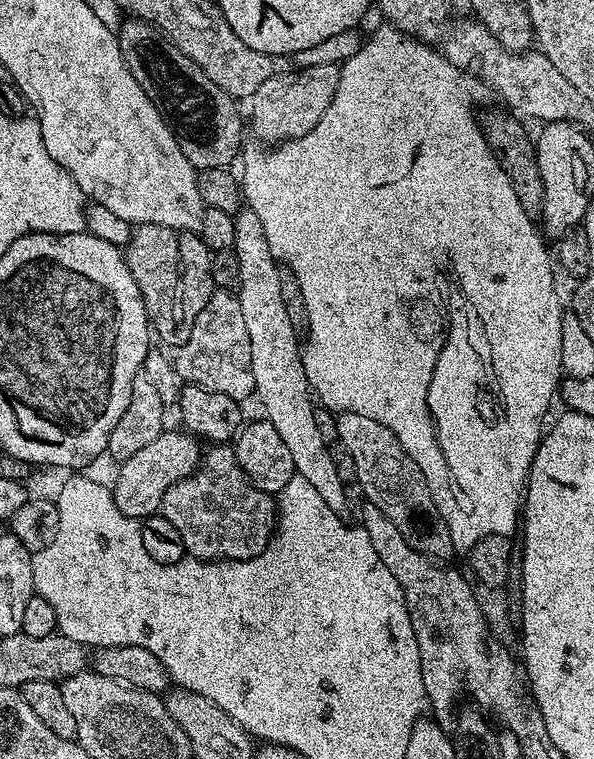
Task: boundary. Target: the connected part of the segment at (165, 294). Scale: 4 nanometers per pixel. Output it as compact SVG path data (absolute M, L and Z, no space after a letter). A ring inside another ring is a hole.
M150 224L139 225L132 233L132 240L126 247L126 257L141 297L144 299L148 311L150 324L160 324L160 310L174 310L176 296L188 294L188 268L186 256L188 252L210 250L209 245L197 235L181 233L173 228L158 228Z

